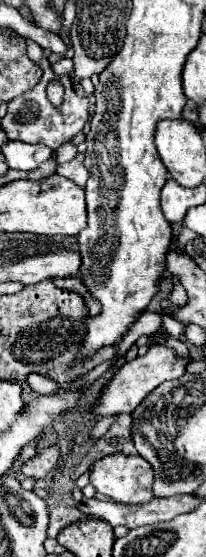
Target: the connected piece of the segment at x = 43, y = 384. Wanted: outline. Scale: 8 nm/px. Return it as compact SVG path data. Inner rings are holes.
M28 374L26 384L28 384L36 394L50 394L50 392L54 392L54 390L58 388L56 382L48 380L46 376L38 376L38 374Z

